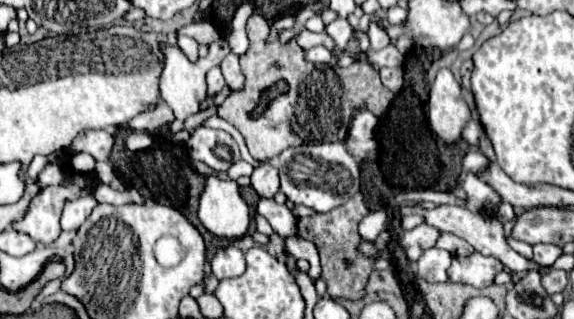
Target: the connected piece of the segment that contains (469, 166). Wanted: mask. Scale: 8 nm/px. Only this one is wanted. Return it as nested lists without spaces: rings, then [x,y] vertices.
[[[470,149],[470,151],[464,155],[464,159],[462,159],[462,167],[464,167],[466,171],[472,171],[472,173],[484,171],[486,165],[488,165],[488,159],[486,159],[482,153],[474,151],[474,149]]]

